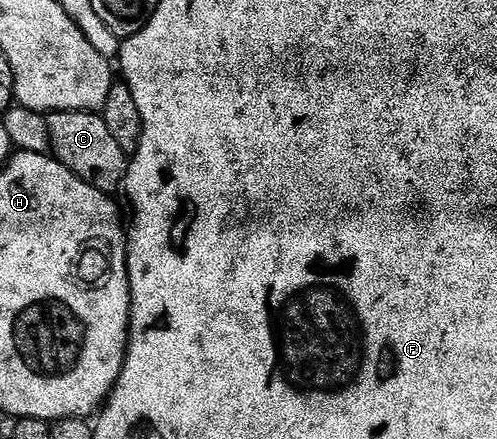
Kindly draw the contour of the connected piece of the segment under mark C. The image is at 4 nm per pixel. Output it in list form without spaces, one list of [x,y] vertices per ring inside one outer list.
[[[57,110],[47,115],[50,124],[51,155],[59,160],[70,172],[86,180],[104,194],[115,195],[124,185],[128,171],[129,155],[114,140],[110,128],[106,128],[99,113],[86,110]]]

